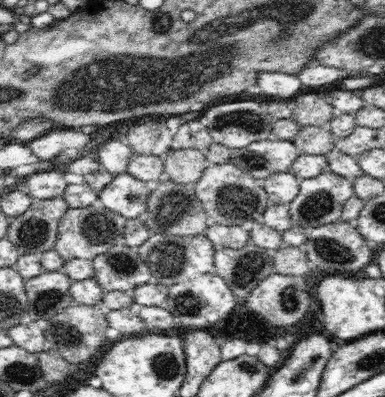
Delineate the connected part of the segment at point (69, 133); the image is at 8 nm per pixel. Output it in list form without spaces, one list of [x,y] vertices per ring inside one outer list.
[[[72,128],[52,130],[27,144],[39,159],[53,159],[66,149],[87,149],[89,135]]]

